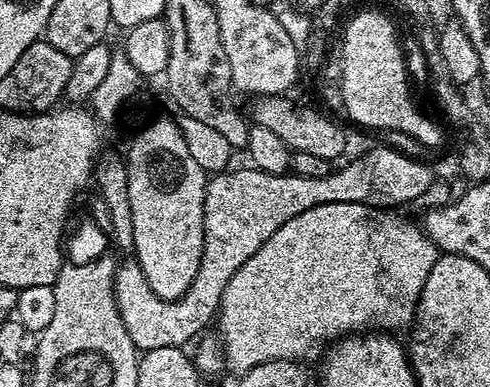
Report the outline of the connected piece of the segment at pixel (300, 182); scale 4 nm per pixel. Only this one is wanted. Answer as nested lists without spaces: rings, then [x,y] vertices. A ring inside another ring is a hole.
[[[370,149],[367,153],[352,158],[347,165],[341,165],[328,175],[311,177],[296,177],[293,172],[265,173],[253,167],[238,169],[235,173],[223,171],[213,174],[206,182],[204,251],[200,259],[200,271],[196,271],[196,279],[192,279],[192,287],[188,287],[184,296],[175,301],[157,297],[152,287],[148,287],[144,271],[140,271],[138,262],[133,259],[127,259],[123,265],[121,262],[117,266],[114,274],[114,298],[122,313],[124,327],[128,327],[128,335],[132,335],[134,346],[139,351],[156,347],[189,346],[203,332],[201,329],[217,318],[228,279],[232,279],[232,275],[236,275],[236,271],[240,271],[240,267],[244,267],[244,263],[248,263],[248,259],[252,259],[252,255],[256,255],[256,251],[260,251],[260,247],[264,247],[264,243],[268,243],[268,239],[272,239],[272,235],[276,235],[276,231],[280,231],[280,227],[288,223],[288,219],[296,219],[296,215],[301,215],[303,211],[312,211],[312,207],[320,207],[324,203],[364,203],[373,209],[394,211],[399,208],[397,205],[410,205],[413,201],[425,198],[436,180],[435,174],[430,174],[430,169],[424,162],[417,161],[398,149]]]

